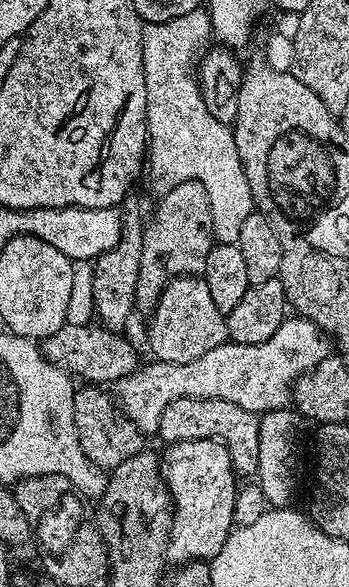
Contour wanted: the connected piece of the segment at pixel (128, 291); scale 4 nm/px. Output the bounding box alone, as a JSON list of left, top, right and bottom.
[91,209,144,330]

